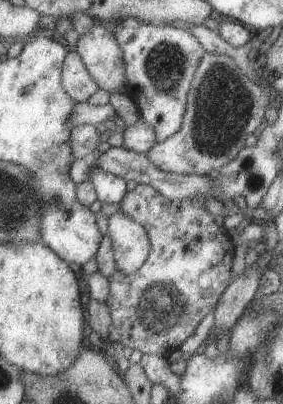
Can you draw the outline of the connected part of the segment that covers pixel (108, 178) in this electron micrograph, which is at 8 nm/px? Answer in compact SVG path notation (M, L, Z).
M92 163L90 167L90 177L88 183L94 187L96 199L102 205L112 205L112 203L120 203L126 195L126 183L120 177L114 177L110 173L106 173L104 169L100 169L98 165Z

